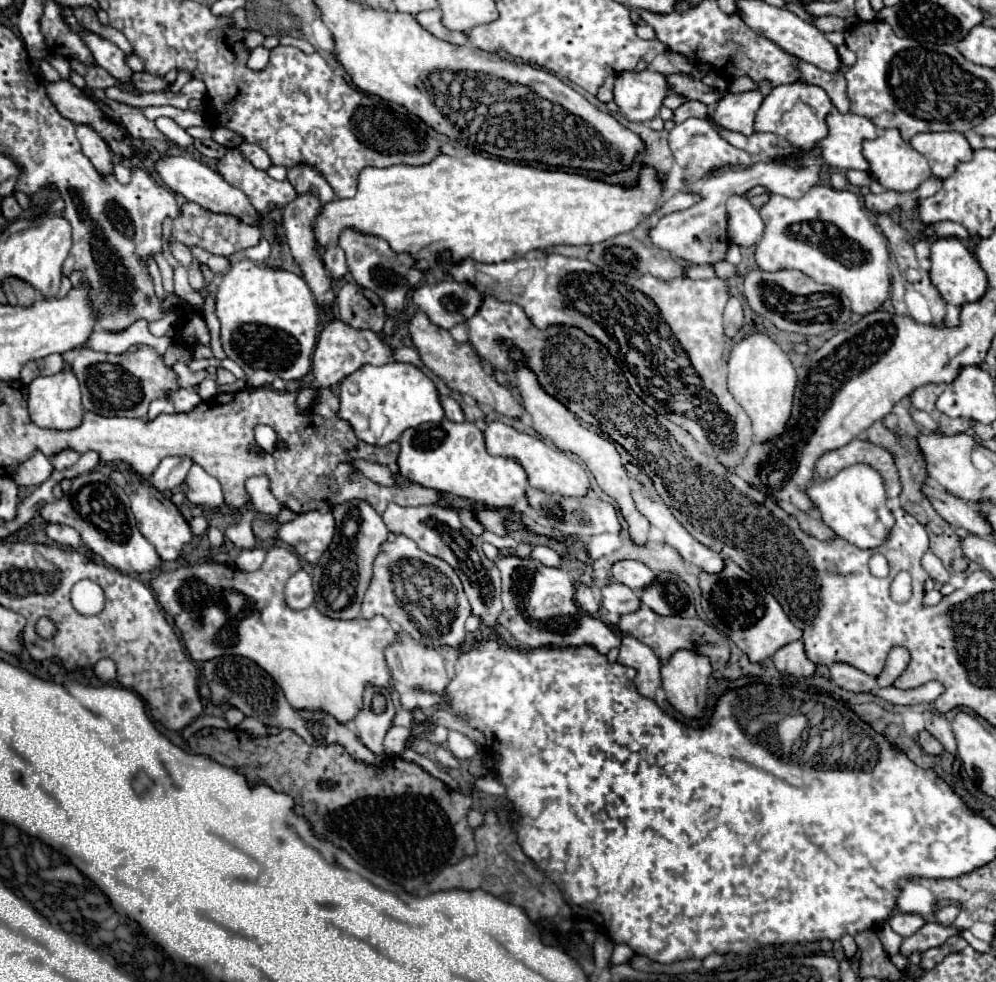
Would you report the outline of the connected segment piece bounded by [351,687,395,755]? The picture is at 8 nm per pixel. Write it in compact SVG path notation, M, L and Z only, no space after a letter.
M367 687L365 689L365 695L363 695L363 709L355 715L355 719L351 721L353 729L357 731L359 739L377 755L381 755L383 751L383 739L385 739L385 733L389 731L391 727L391 719L395 717L395 707L387 695L387 711L381 713L381 715L375 715L371 713L369 709L369 703L371 703L371 697L373 693L379 691L377 687Z

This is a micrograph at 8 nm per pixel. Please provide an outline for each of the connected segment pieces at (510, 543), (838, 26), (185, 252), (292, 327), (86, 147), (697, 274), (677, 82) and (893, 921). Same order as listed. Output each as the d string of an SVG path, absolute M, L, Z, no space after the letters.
M483 531L481 539L487 541L487 543L491 543L491 545L495 545L497 549L509 549L509 551L513 551L517 547L517 541L513 537L509 537L509 535L507 537L499 537L499 535L491 533L491 531Z
M819 17L811 19L819 31L845 31L845 21L841 17Z
M173 241L173 243L171 243L171 253L173 253L173 257L175 257L181 265L185 265L185 267L191 265L191 251L189 251L187 245Z
M237 261L231 265L227 275L217 283L215 293L215 311L221 323L221 345L227 359L235 361L245 377L249 387L267 387L273 379L281 377L283 381L303 379L311 369L311 353L317 343L317 305L307 283L291 273L271 267L255 267L251 261Z
M77 125L77 139L83 147L83 153L91 159L95 169L101 175L107 175L113 171L113 161L111 161L111 151L103 137L89 125Z
M691 265L683 267L683 275L687 275L689 279L711 279L715 273L711 265Z
M683 73L667 75L667 79L673 93L681 93L687 99L697 99L709 107L713 107L719 99L723 99L723 95L727 95L727 91L713 91L713 87L705 85L699 79L691 79L689 75L683 75Z
M895 913L891 919L889 919L889 925L895 933L899 933L901 937L909 937L913 935L919 927L925 925L925 919L921 915L915 915L915 913Z

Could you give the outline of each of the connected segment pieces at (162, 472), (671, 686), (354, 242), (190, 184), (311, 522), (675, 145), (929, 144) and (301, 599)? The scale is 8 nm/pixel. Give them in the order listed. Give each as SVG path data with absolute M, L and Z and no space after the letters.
M165 457L159 467L155 469L153 477L151 477L151 485L157 491L165 491L165 489L175 489L183 483L189 467L193 465L193 461L189 457Z
M675 651L661 665L661 687L667 701L687 719L701 717L707 705L711 663L695 651Z
M345 229L339 237L339 247L345 251L347 255L347 265L349 265L349 271L353 275L353 279L375 291L385 307L387 307L387 323L385 323L385 335L389 337L393 333L393 321L391 317L397 315L401 309L403 309L403 303L405 303L405 297L407 297L407 291L417 287L423 279L423 271L415 269L415 259L407 253L395 253L389 243L385 243L383 239L379 237L371 237L371 235L361 235L353 229Z
M171 155L171 157L163 157L155 163L155 171L159 173L159 177L163 179L163 183L183 195L187 201L193 201L197 205L201 205L207 211L213 213L227 213L227 215L235 215L239 217L243 223L259 223L259 215L257 211L251 207L247 195L243 191L239 191L237 187L231 187L219 173L215 173L213 169L209 169L207 165L203 165L201 161L187 157L187 155Z
M331 511L299 513L293 521L279 529L279 539L289 543L307 563L317 563L317 559L327 551L333 535L335 521Z
M687 119L679 125L675 125L675 129L669 133L669 149L673 151L677 165L683 169L683 185L685 185L687 193L693 193L693 189L699 181L709 179L717 171L739 169L739 167L747 169L753 165L751 155L729 145L707 119Z
M917 133L909 143L929 161L931 175L937 179L947 179L957 163L973 157L973 149L961 133Z
M301 569L285 585L285 601L291 609L305 609L313 603L315 591L311 585L311 575Z

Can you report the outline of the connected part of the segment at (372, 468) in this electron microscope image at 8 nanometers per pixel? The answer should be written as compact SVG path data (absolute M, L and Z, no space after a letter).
M357 459L351 463L353 469L361 471L367 479L383 485L383 487L395 487L397 485L397 477L389 471L389 467L385 465L379 465L379 463L369 463L365 459Z

